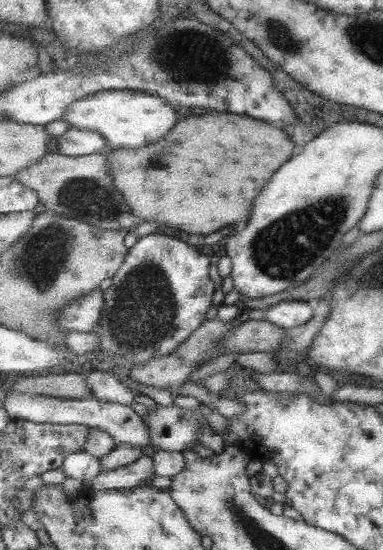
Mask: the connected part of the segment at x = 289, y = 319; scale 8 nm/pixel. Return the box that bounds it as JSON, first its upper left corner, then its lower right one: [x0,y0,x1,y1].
[263,300,315,331]

